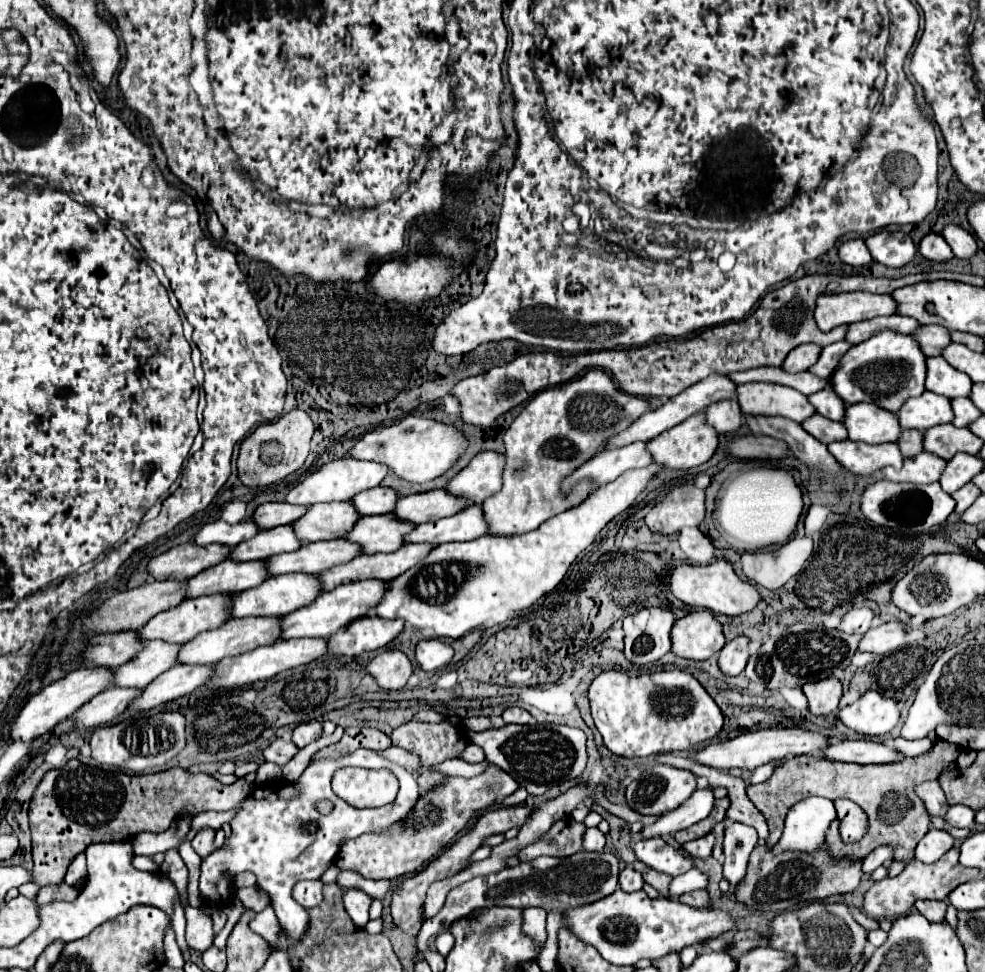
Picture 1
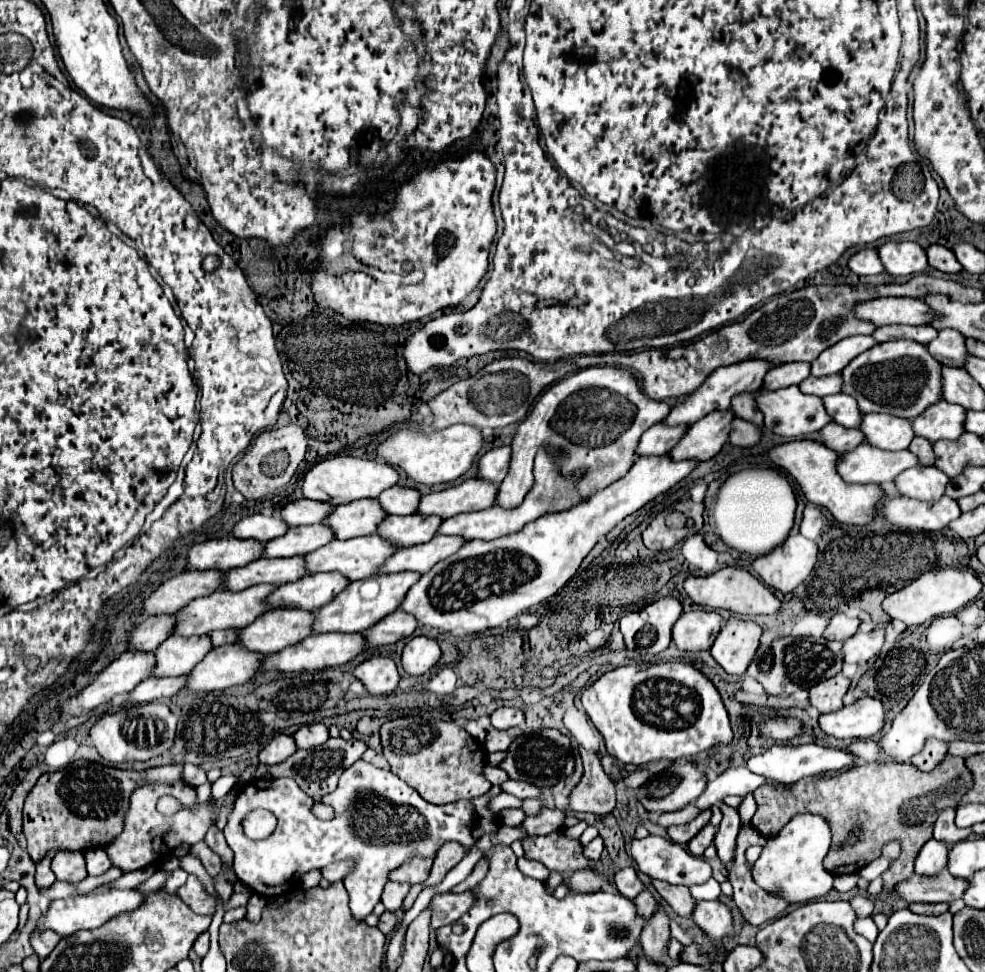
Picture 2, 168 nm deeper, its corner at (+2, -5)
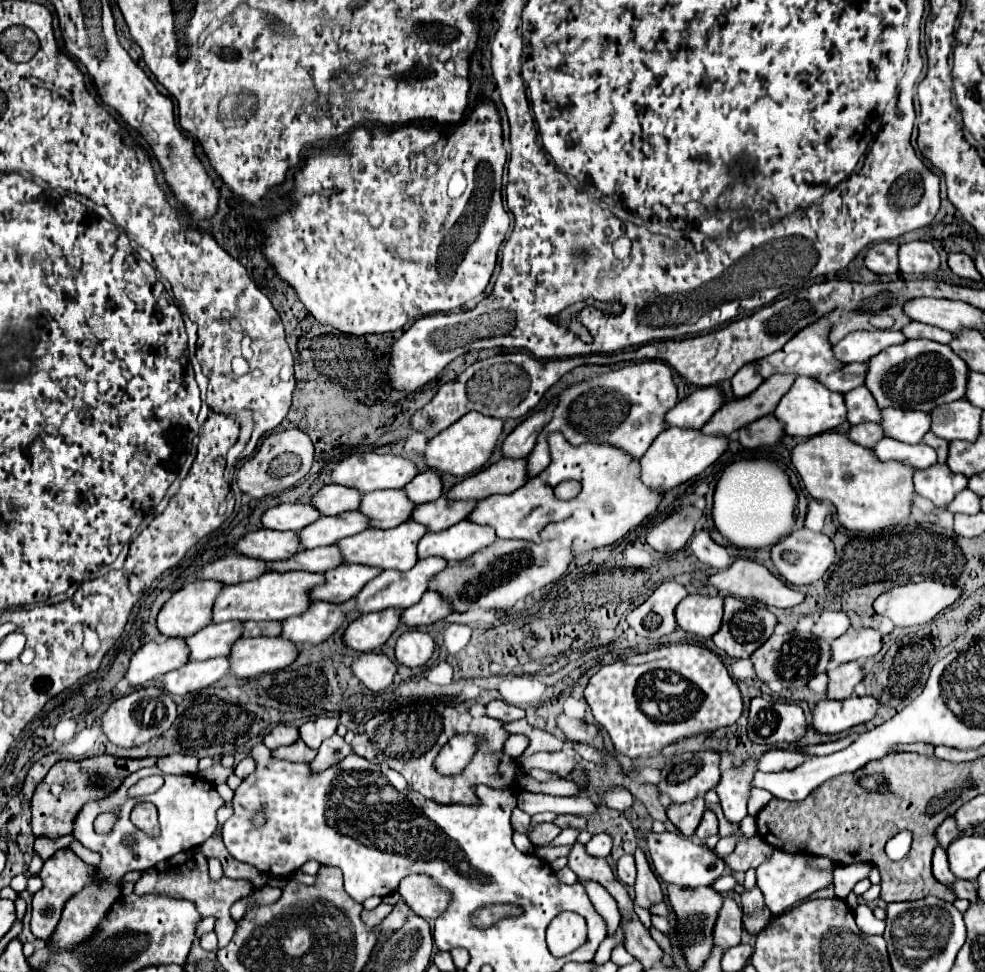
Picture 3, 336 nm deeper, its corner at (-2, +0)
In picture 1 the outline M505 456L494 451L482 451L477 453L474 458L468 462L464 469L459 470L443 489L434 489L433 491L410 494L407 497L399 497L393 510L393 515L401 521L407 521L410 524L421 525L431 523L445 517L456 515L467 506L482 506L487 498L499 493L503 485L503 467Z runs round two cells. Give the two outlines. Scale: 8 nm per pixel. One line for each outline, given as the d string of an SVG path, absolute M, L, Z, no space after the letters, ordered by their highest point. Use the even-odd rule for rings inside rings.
M482 451L477 453L474 458L468 462L464 469L459 470L446 485L443 491L451 493L460 500L466 501L467 506L482 506L487 498L499 493L503 485L503 467L505 464L505 456L494 451Z
M434 489L399 497L393 515L415 526L451 517L465 508L467 508L466 501L460 500L443 489Z

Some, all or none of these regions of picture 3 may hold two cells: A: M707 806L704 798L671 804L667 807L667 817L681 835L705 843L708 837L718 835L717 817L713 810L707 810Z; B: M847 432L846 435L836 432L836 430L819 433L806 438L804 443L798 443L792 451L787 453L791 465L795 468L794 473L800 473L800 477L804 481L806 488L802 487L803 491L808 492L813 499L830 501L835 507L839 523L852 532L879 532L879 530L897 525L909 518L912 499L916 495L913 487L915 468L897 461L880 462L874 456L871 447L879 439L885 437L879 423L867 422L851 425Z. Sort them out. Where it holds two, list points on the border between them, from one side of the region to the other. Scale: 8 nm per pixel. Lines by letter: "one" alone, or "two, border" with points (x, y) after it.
A: two, border (706, 809), (697, 824), (694, 837)
B: two, border (847, 434), (846, 436), (850, 440), (870, 448)

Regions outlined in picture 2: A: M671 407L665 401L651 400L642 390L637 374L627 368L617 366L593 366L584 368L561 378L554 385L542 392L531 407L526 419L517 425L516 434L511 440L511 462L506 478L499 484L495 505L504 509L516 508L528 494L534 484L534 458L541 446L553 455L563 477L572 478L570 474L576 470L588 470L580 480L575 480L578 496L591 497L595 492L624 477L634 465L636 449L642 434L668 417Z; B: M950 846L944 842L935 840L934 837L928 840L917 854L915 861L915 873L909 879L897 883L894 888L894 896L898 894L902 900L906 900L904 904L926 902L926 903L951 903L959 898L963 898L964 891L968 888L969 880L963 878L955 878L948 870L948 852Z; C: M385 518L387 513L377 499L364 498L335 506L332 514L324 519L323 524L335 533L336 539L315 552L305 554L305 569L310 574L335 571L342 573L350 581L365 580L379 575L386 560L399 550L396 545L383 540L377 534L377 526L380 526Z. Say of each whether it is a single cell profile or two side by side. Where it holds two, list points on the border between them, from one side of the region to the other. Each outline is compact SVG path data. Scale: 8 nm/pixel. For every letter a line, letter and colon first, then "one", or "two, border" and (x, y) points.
A: one
B: two, border (947, 867), (944, 867), (937, 874), (929, 876), (914, 873)
C: two, border (376, 533), (343, 540), (336, 539)

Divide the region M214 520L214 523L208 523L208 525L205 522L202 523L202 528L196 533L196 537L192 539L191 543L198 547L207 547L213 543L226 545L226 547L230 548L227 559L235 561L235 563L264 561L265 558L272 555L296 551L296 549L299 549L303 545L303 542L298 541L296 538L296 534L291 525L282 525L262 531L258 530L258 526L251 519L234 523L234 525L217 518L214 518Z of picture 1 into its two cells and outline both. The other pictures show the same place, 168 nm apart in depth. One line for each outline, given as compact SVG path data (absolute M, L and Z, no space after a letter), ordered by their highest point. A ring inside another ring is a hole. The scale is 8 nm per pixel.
M217 518L214 520L214 523L208 523L208 525L205 522L202 523L202 528L196 533L191 543L198 547L207 547L216 543L232 548L259 532L258 526L251 519L234 523L234 525Z
M291 525L259 530L254 537L230 548L227 559L235 563L265 560L272 555L296 551L303 542L298 541Z

